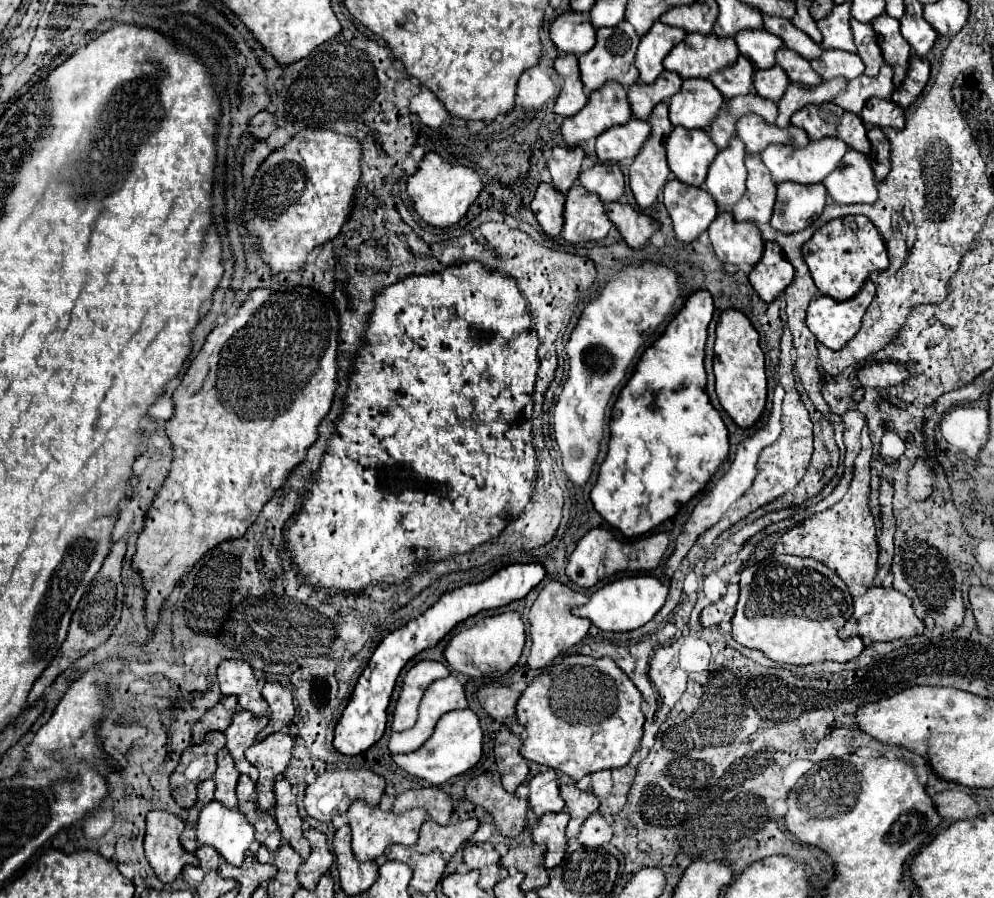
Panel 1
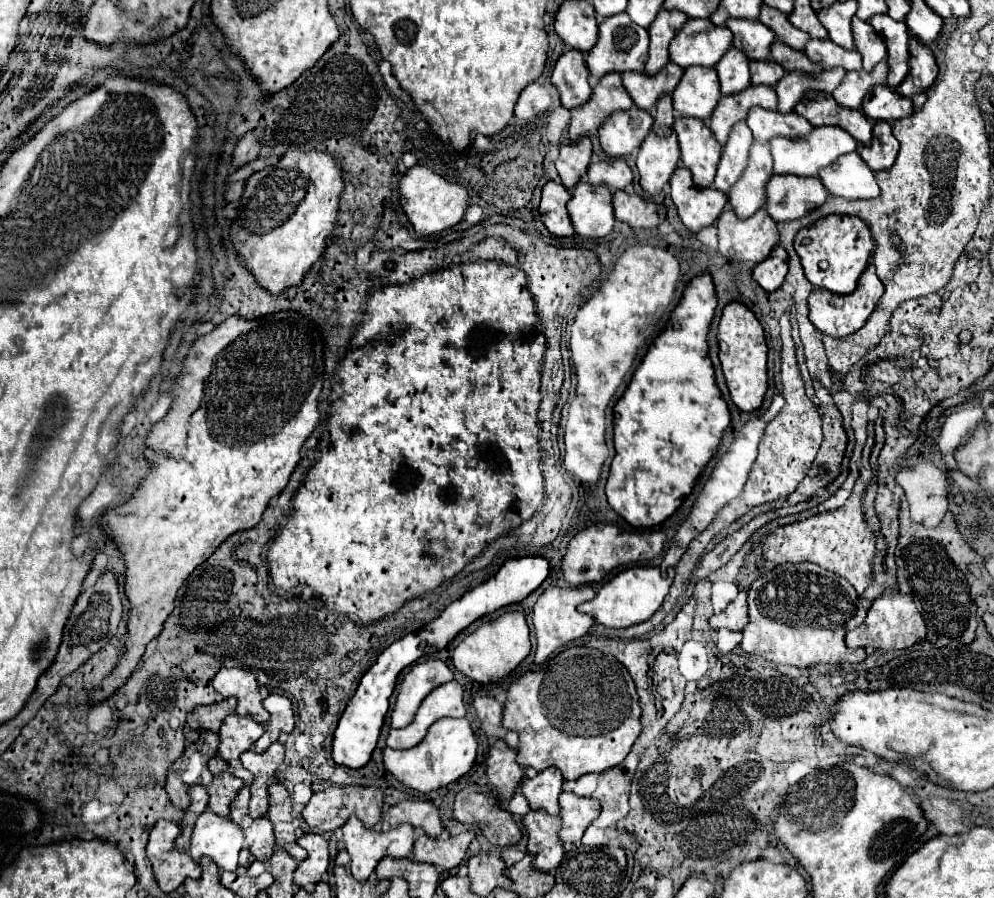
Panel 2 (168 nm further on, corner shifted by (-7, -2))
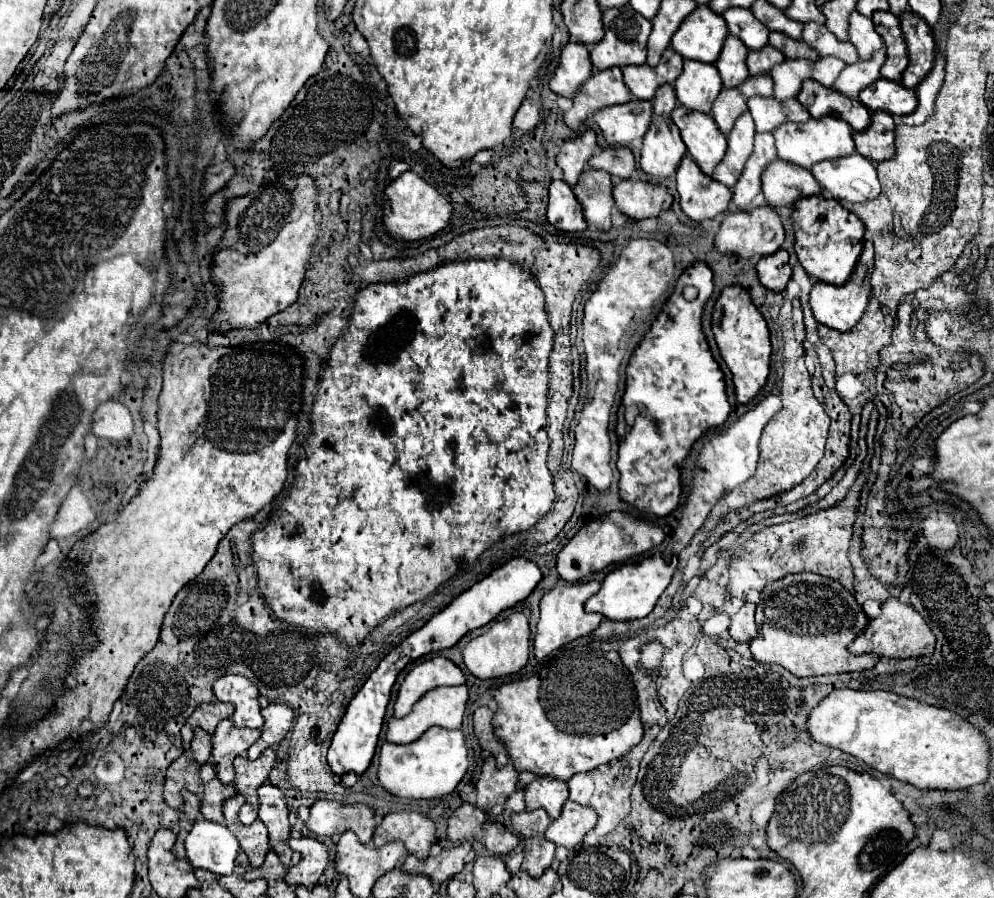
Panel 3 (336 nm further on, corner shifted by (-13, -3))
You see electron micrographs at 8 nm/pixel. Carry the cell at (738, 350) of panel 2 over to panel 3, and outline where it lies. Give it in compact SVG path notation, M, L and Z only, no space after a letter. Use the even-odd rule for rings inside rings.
M727 286L719 294L719 298L713 306L713 336L721 350L721 358L725 360L727 368L733 374L735 396L741 404L747 404L763 388L763 384L769 376L771 342L769 342L769 328L767 328L761 312L751 302L745 288Z

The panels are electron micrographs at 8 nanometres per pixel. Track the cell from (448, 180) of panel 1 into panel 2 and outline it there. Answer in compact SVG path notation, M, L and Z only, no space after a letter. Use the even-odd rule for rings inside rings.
M425 165L411 167L405 173L405 177L401 179L399 189L401 189L401 195L405 197L403 209L409 217L409 221L413 223L415 231L421 235L439 233L439 231L445 231L445 229L457 225L469 207L469 191L463 185L449 183L445 177L437 175L435 171L431 171Z

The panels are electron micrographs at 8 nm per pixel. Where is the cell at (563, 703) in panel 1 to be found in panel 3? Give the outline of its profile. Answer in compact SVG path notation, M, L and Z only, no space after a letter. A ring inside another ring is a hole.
M565 646L557 650L555 664L545 666L539 674L499 686L495 690L495 702L497 712L493 716L493 732L507 748L517 772L529 770L535 776L569 780L577 772L587 772L611 762L613 758L621 758L643 738L635 686L617 652Z

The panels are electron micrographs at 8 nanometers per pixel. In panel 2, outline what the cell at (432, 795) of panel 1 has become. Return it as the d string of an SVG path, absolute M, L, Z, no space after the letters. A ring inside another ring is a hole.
M401 801L383 813L383 827L395 827L399 823L411 823L421 827L427 835L439 837L443 833L443 821L439 809L431 801Z

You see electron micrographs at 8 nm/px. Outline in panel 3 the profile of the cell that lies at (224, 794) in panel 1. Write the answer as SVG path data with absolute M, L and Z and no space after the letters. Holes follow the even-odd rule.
M203 764L201 766L201 782L205 786L203 798L201 798L201 814L203 818L217 822L217 824L225 824L221 806L227 798L233 798L237 794L233 784L221 784L217 774L215 774L215 766L213 764Z

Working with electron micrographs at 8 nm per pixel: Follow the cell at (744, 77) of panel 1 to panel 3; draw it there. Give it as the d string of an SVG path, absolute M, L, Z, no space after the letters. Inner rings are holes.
M727 36L723 50L719 54L719 60L715 62L725 88L735 88L743 80L747 80L749 76L749 70L745 64L747 52L749 52L747 46L737 36Z

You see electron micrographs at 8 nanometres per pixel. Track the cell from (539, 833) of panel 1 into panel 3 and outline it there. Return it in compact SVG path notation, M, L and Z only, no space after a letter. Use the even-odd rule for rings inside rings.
M533 810L533 812L521 812L511 816L513 832L517 832L523 840L523 864L521 870L525 870L529 876L539 878L545 868L551 866L551 860L555 856L555 844L551 844L545 838L545 830L551 824L547 812Z

